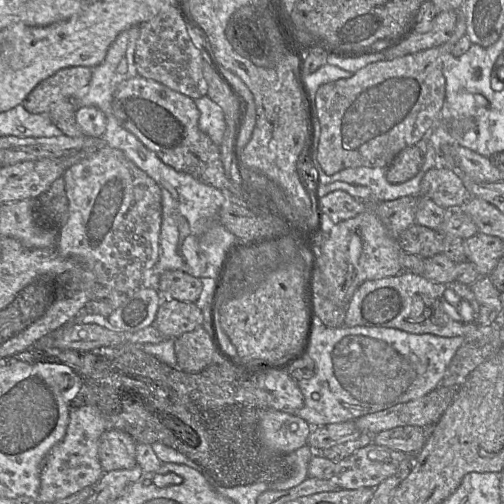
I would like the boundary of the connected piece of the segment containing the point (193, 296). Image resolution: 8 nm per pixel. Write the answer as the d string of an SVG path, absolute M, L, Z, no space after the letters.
M169 270L156 279L155 288L164 300L195 303L203 290L201 279L180 270Z

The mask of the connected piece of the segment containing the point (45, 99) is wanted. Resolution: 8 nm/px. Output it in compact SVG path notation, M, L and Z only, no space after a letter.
M68 67L41 81L25 98L23 106L33 114L45 114L63 135L79 137L83 132L76 122L77 98L89 86L93 68Z

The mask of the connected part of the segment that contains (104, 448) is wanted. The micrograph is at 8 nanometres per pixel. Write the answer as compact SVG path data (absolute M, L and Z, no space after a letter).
M109 428L99 441L99 458L105 472L137 465L136 441L127 432Z

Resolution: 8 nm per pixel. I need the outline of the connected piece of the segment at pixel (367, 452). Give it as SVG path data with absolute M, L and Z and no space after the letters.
M373 442L339 461L333 461L321 453L315 453L308 465L308 477L329 480L335 483L339 489L351 490L365 487L374 490L382 481L395 474L407 457L409 455L403 452L379 446Z

